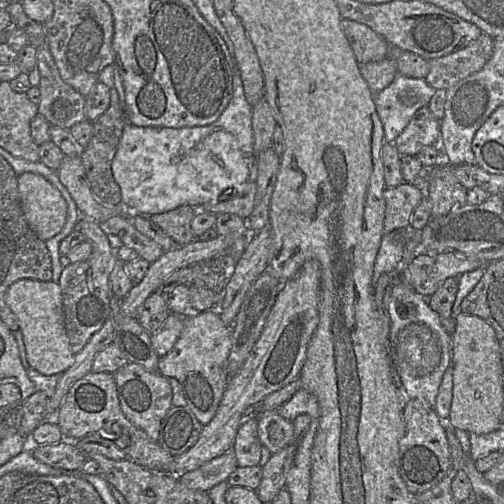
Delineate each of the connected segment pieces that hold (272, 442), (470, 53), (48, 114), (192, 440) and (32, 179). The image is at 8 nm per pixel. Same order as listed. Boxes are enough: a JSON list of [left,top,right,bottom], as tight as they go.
[[257,410,294,455],[425,33,494,90],[36,42,86,129],[158,405,203,457],[17,172,67,241]]

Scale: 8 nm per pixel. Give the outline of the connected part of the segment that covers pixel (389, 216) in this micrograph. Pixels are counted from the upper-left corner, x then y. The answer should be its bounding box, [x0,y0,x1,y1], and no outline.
[384,183,426,234]

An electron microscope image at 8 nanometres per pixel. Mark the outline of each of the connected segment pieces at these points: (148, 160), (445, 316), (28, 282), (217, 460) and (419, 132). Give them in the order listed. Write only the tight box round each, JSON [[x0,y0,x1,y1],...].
[[111,56,254,216],[427,277,459,336],[5,279,75,376],[177,448,237,492],[393,106,440,156]]

